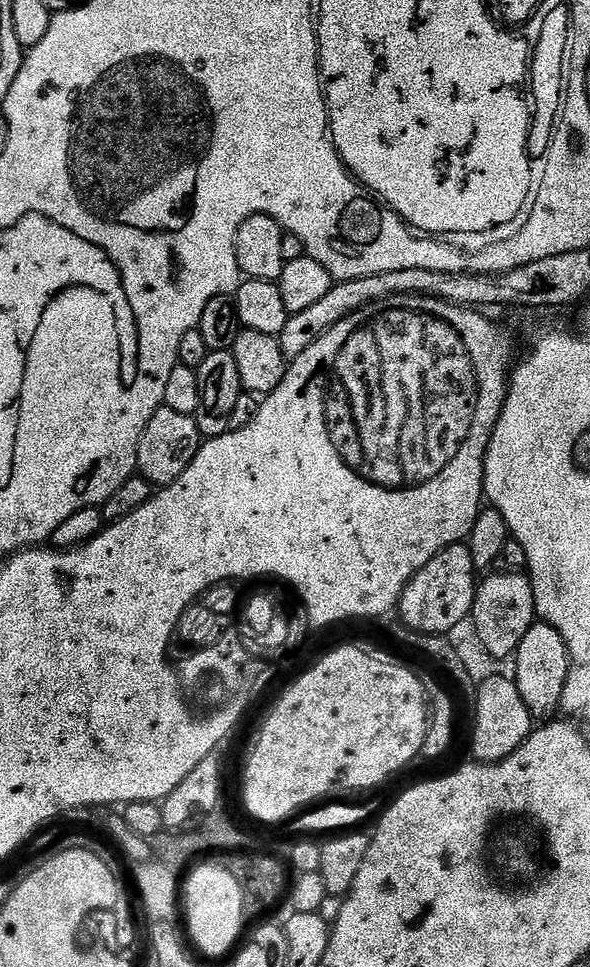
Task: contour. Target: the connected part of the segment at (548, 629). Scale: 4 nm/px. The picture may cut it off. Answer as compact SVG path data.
M538 620L526 632L525 638L522 638L514 663L516 663L514 679L519 694L522 695L522 700L526 702L533 717L538 720L553 719L561 707L561 694L570 670L569 648L562 634L544 621Z

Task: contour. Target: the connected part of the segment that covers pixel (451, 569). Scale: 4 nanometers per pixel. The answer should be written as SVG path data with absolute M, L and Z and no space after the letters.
M464 542L452 544L412 575L400 596L398 613L413 632L434 636L452 634L463 620L465 623L471 617L477 583L478 573L471 548Z

